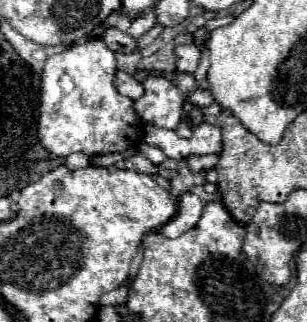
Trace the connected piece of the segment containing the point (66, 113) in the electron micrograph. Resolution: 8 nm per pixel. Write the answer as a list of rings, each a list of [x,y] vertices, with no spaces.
[[[90,39],[76,43],[74,47],[52,55],[46,59],[40,79],[40,117],[38,117],[38,139],[44,149],[48,149],[56,157],[66,157],[70,153],[86,153],[86,155],[108,155],[122,153],[130,145],[140,141],[138,135],[140,119],[134,113],[134,101],[126,99],[114,87],[116,75],[116,59],[114,53],[100,39]]]

